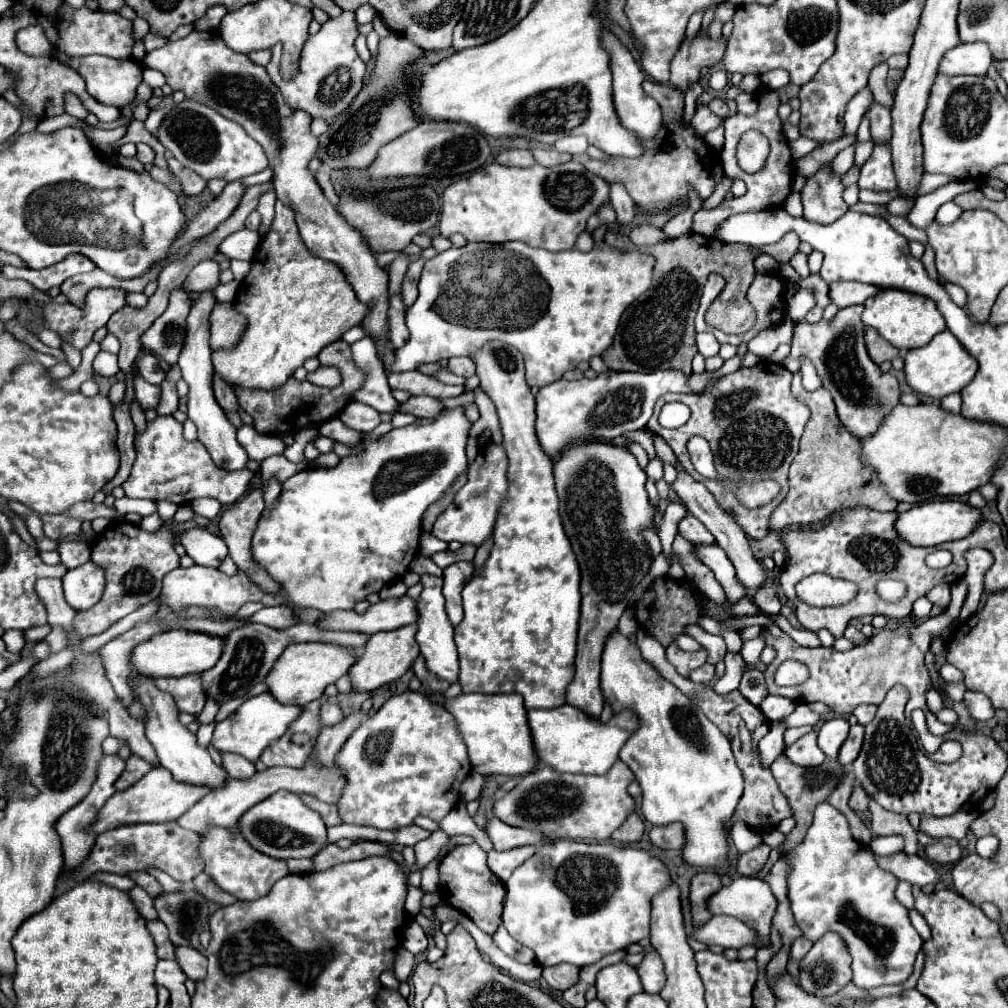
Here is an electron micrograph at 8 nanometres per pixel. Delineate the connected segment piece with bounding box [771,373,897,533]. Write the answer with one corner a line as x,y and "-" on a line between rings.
795,373
791,381
791,393
809,407
811,417
801,437
801,449
789,469
789,493
771,515
771,531
781,533
789,525
821,523
833,513
851,507
895,511
897,501
885,493
875,471
859,461
859,439
851,437
839,423
829,391
821,387
809,393
801,385
801,373

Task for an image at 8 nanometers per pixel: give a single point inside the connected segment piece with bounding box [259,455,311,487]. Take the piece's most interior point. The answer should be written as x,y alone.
277,467

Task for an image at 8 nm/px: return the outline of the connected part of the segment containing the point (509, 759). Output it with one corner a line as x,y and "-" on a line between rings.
463,693
455,699
447,699
445,709
455,717
457,727
465,739
469,761
473,771
483,777
489,775
507,775
523,777
537,769
535,747
531,747
531,731
527,731
527,711
523,707
521,695
481,695
481,693

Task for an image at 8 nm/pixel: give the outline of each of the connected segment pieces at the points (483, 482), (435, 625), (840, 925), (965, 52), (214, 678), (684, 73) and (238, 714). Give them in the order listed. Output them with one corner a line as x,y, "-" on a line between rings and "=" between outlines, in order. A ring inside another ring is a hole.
485,443
479,447
477,459
467,471
467,483
461,487
461,491
455,495
453,503
439,515
433,527
433,535
441,541
459,541
459,543
471,543
481,545
491,533
497,517
497,507
505,499
507,493
507,457
501,445
=
421,575
421,583
423,583
423,593
417,599
419,605
419,631
415,635
419,649
423,651
423,659
427,669
431,669
433,675
437,675
439,679
445,679
449,683
457,683
459,681
459,659
457,659
457,647
453,643
453,625
447,619
445,613
445,599
441,593
443,587
443,579
441,577
433,577
433,575
=
821,803
815,809
813,825
809,827
805,839
797,847
787,851
783,857
787,859
787,863
791,863
791,871
787,875
787,887
797,927
801,927
803,937
813,943
827,931
839,933
849,945
853,957
851,963
853,983
857,987
873,989
887,983
897,985
903,983
913,973
913,963
917,959
917,953
921,951
923,939
911,925
909,911
895,899
895,887
899,881
895,879
895,875
883,871
875,863
875,855
867,845
855,843
845,815
841,815
829,803
=
959,43
943,55
937,73
947,77
987,75
991,61
993,57
985,43
=
297,623
289,629
273,629
267,625
243,625
237,627
233,631
229,631
223,641
223,655
219,657
219,663
203,673
203,687
207,691
207,695
211,695
213,699
217,699
219,703
231,701
235,697
245,697
247,691
251,687
255,687
257,683
261,683
265,679
265,675
271,671
271,667
275,665
277,657
283,653
283,649
291,643
307,643
307,641
323,641
323,643
337,643
337,645
345,645
345,647
353,647
357,651
361,651
367,643
367,635
365,633
343,633
341,637
337,637
337,631
323,631
317,625
309,625
309,623
=
697,31
693,39
685,37
679,45
679,51
671,59
671,79
669,83
679,91
687,91
687,87
699,79
703,67
715,67
723,61
727,49
727,39
713,39
707,31
=
261,693
257,697
247,699
235,713
231,713
225,721
217,723
215,733
211,737
211,747
215,747
219,753
239,753
249,761
257,761
263,749
277,741
287,731
287,725
299,717
299,713
301,707
281,705
269,693

